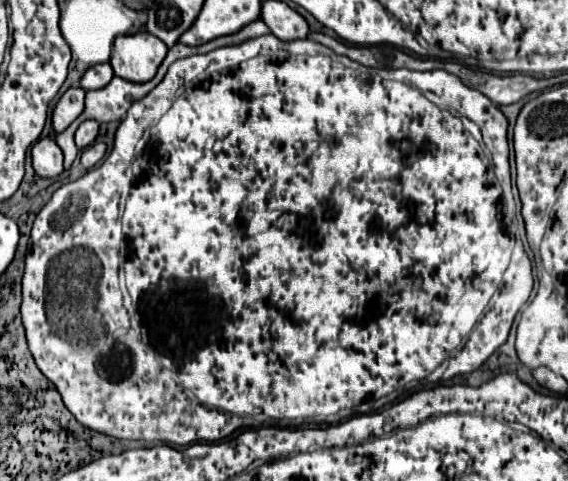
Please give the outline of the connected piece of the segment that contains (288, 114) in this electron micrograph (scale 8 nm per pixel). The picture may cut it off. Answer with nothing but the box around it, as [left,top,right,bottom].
[21,34,533,446]

